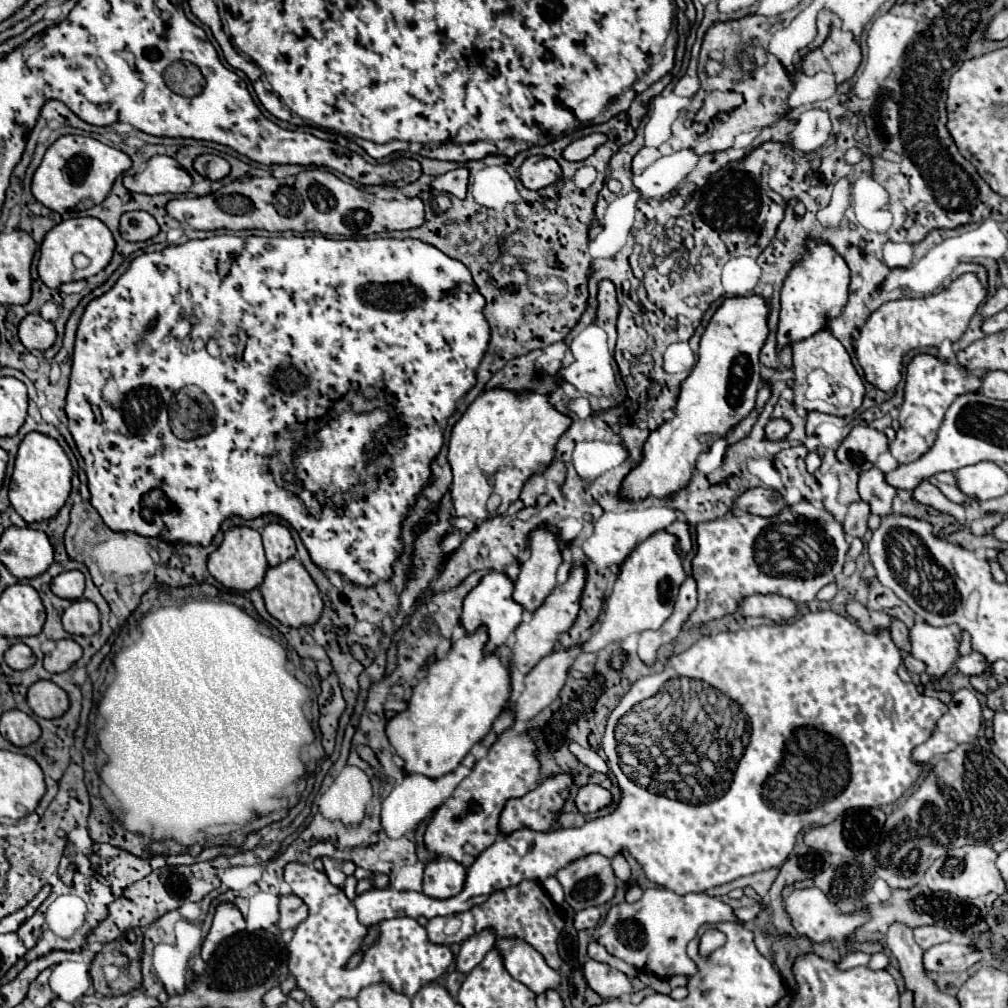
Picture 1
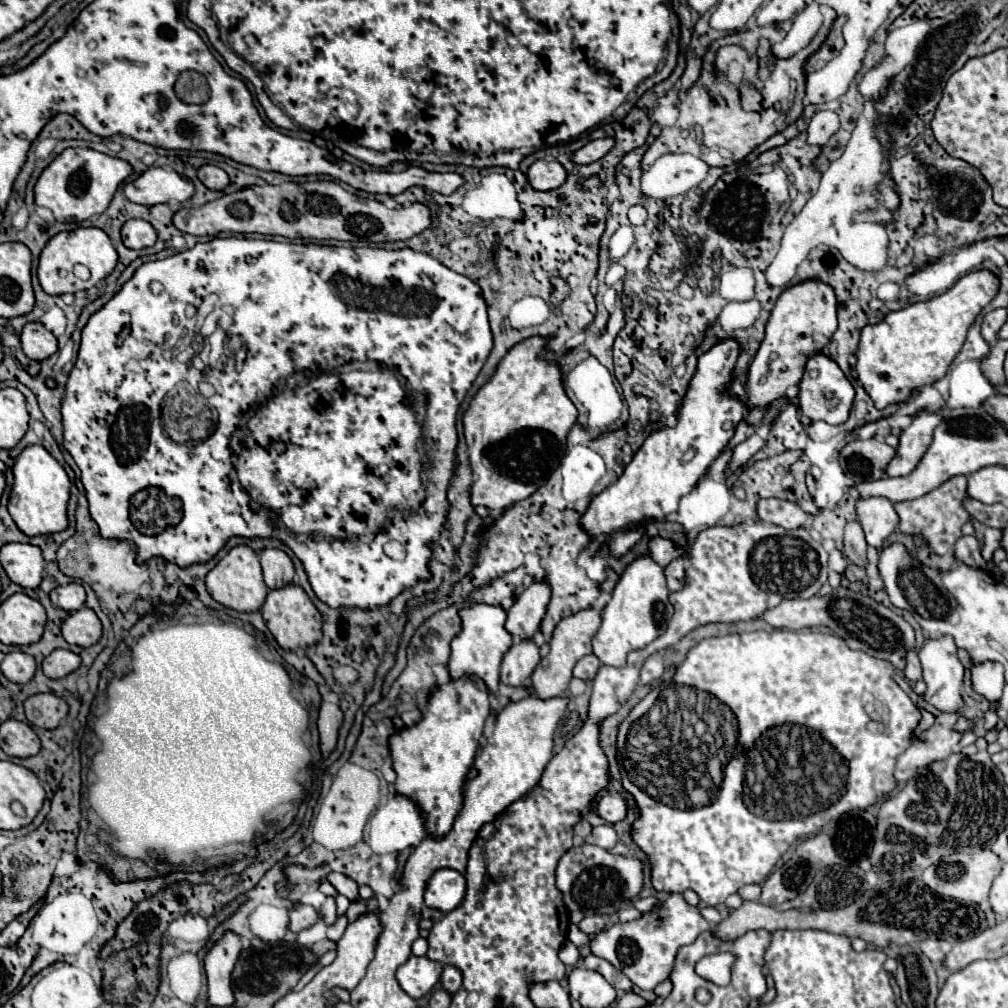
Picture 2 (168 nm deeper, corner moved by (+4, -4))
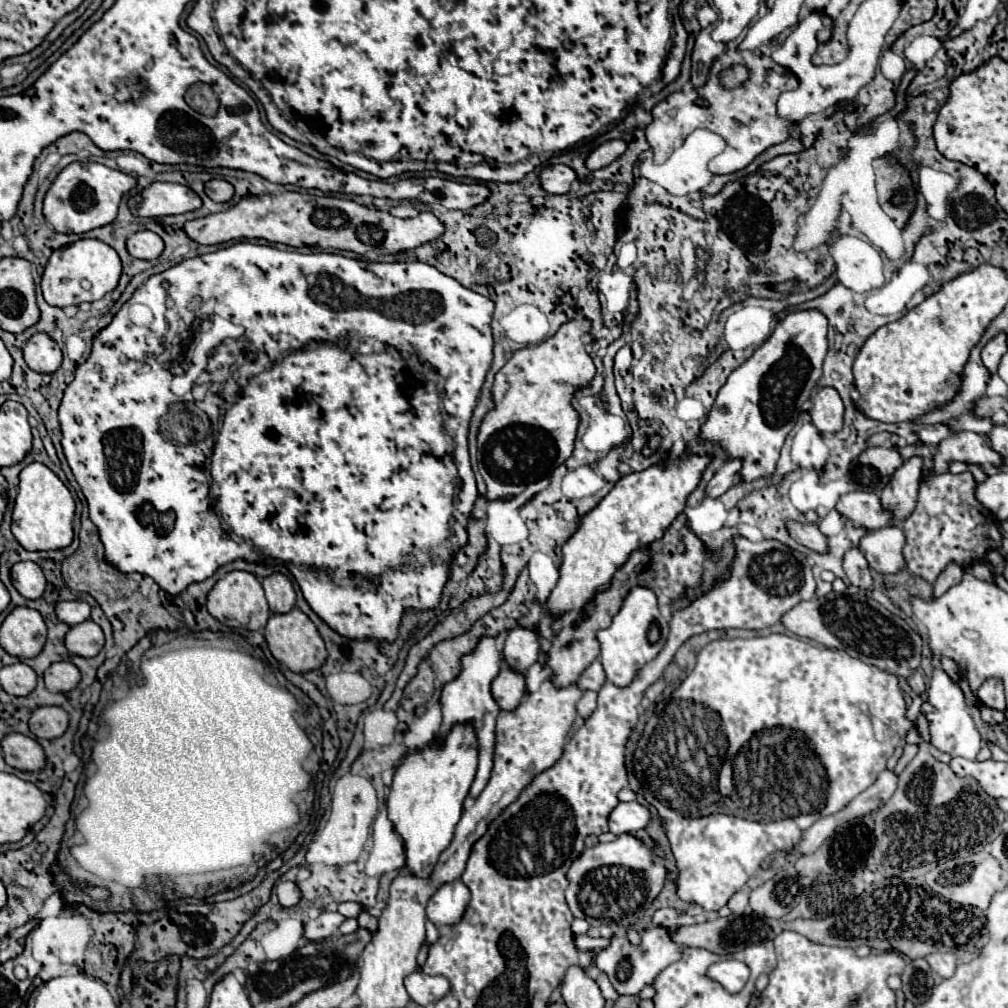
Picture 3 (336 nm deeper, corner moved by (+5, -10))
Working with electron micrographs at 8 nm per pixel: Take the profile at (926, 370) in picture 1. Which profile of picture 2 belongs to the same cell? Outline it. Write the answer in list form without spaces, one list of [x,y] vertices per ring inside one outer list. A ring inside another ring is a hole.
[[[923,408],[913,416],[913,422],[899,436],[897,454],[885,470],[887,476],[905,476],[919,464],[931,444],[931,436],[939,420],[943,420],[941,412],[929,408]]]

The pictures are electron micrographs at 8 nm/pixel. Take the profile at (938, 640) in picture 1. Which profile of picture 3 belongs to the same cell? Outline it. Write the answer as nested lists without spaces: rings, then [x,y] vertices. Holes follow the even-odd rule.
[[[940,666],[934,668],[934,676],[930,680],[928,702],[934,706],[932,714],[926,714],[928,724],[930,724],[930,744],[940,752],[950,754],[952,758],[962,756],[966,760],[976,760],[976,754],[982,748],[982,738],[980,738],[980,734],[978,734],[978,730],[974,726],[972,716],[966,710],[962,690],[958,688],[958,684],[954,684],[950,680],[950,676]]]

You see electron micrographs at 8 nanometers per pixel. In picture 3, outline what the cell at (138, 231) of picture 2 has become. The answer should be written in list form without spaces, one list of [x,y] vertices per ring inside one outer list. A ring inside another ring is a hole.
[[[142,230],[138,234],[132,234],[126,242],[128,252],[134,258],[142,258],[142,260],[154,260],[162,254],[164,250],[164,242],[158,234],[150,232],[150,230]]]

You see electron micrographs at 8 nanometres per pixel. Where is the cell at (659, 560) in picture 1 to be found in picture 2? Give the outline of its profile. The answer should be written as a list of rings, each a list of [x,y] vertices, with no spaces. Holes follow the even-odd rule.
[[[639,556],[633,560],[619,582],[613,588],[611,600],[603,608],[603,622],[593,636],[593,654],[611,666],[623,666],[627,652],[645,648],[649,642],[659,638],[673,614],[673,604],[669,602],[669,588],[665,582],[665,568],[659,566],[651,556]]]

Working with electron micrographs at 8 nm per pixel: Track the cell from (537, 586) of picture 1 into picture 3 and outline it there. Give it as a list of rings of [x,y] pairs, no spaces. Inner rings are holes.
[[[514,628],[506,636],[506,646],[504,646],[504,660],[506,664],[520,674],[526,674],[528,668],[536,662],[540,652],[536,634],[528,628]]]

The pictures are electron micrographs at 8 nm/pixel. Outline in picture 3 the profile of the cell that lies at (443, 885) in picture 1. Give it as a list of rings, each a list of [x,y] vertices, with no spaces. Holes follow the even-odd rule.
[[[456,880],[454,884],[446,884],[426,904],[428,920],[438,928],[454,926],[462,920],[468,900],[470,900],[470,890],[464,886],[462,880]]]

